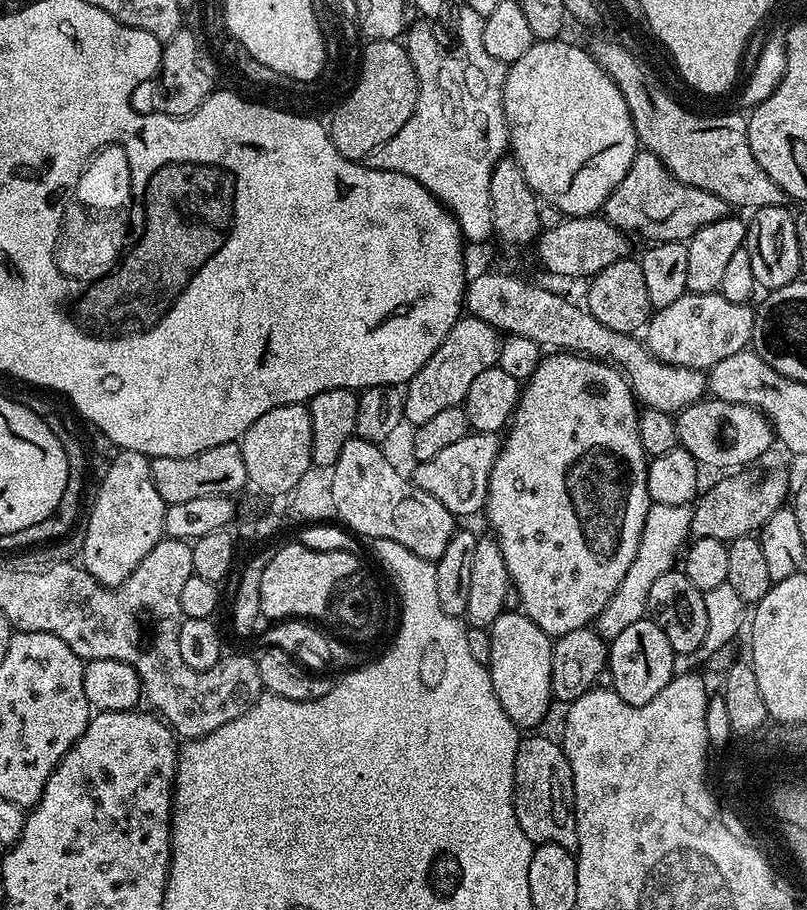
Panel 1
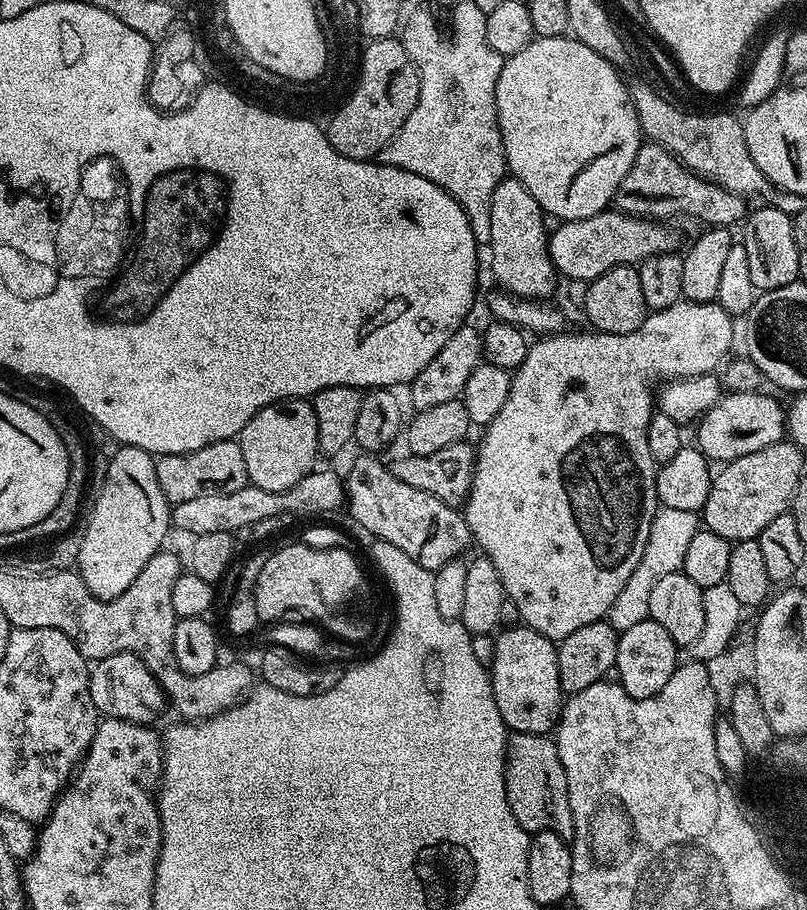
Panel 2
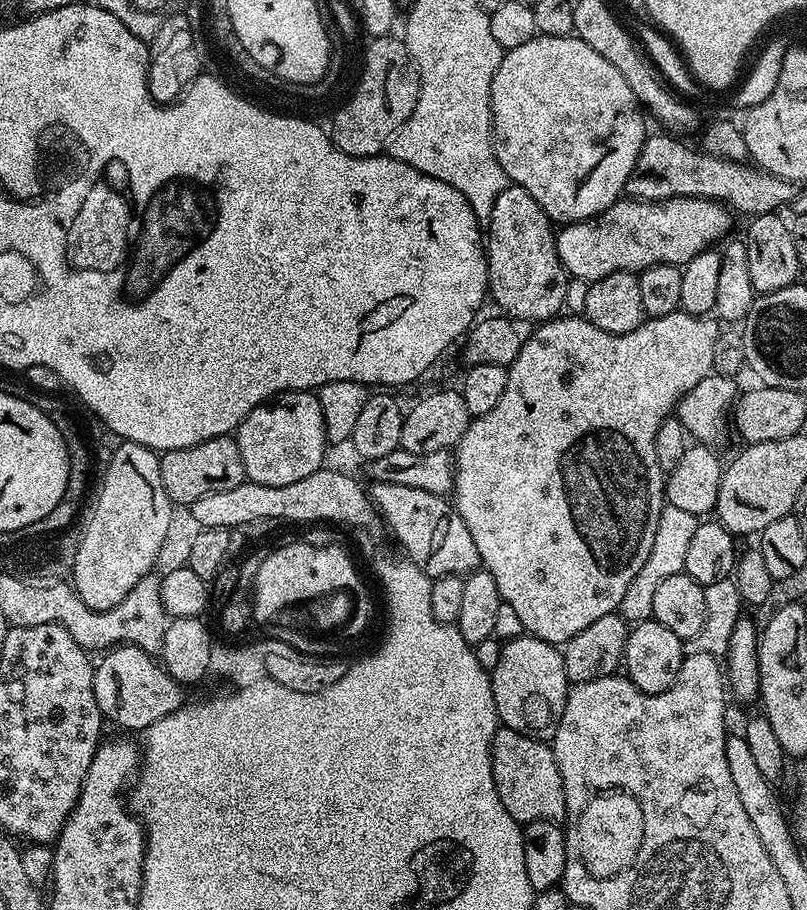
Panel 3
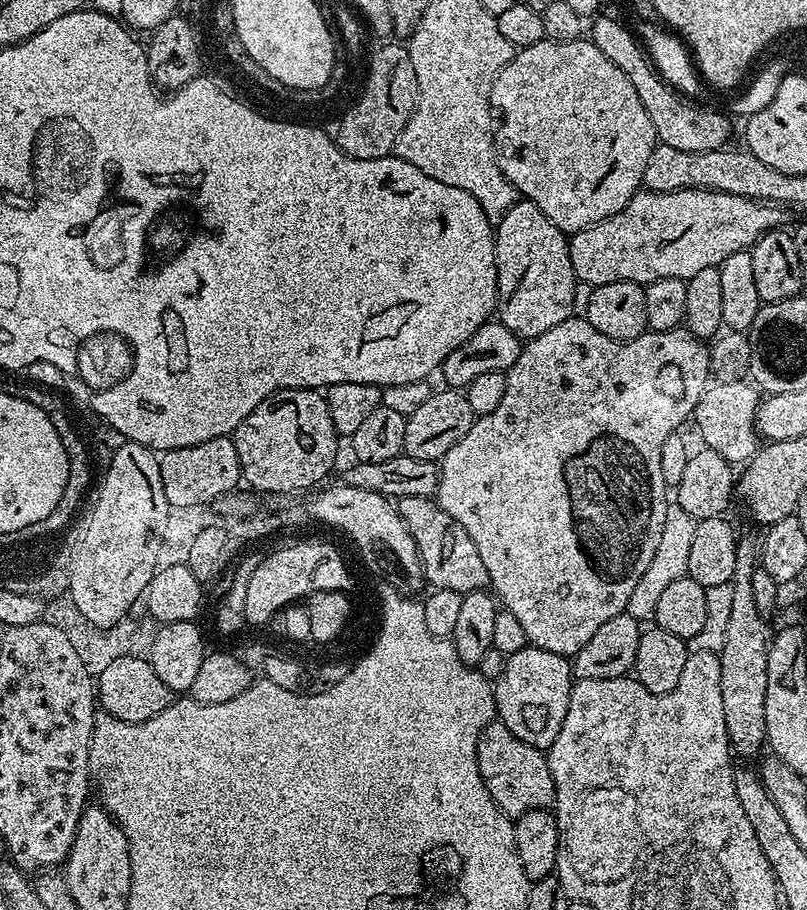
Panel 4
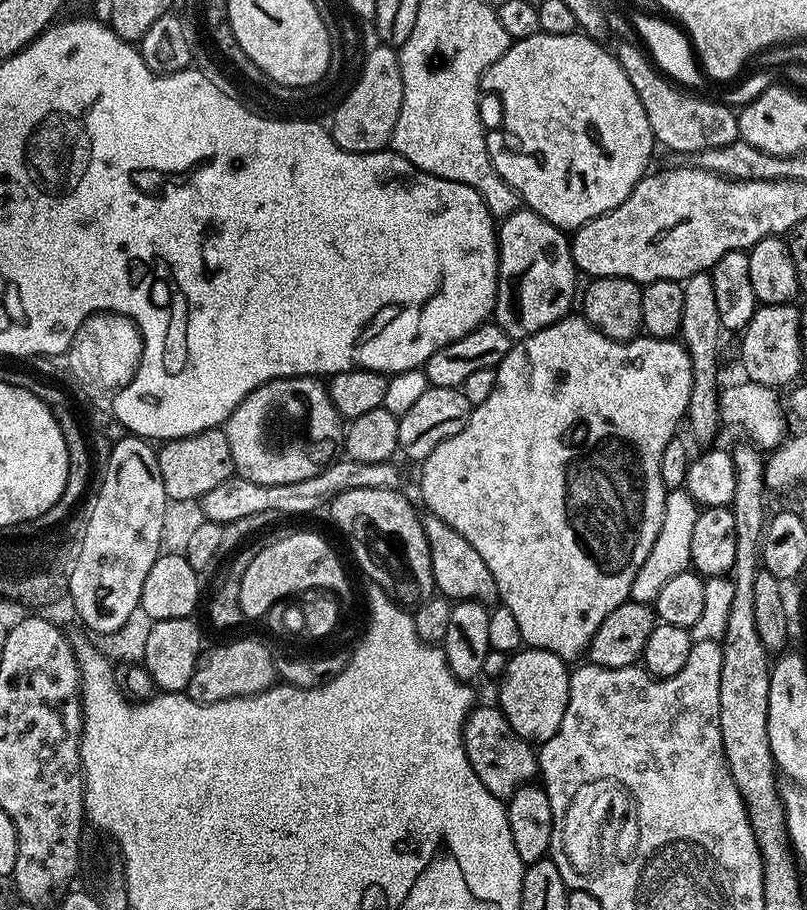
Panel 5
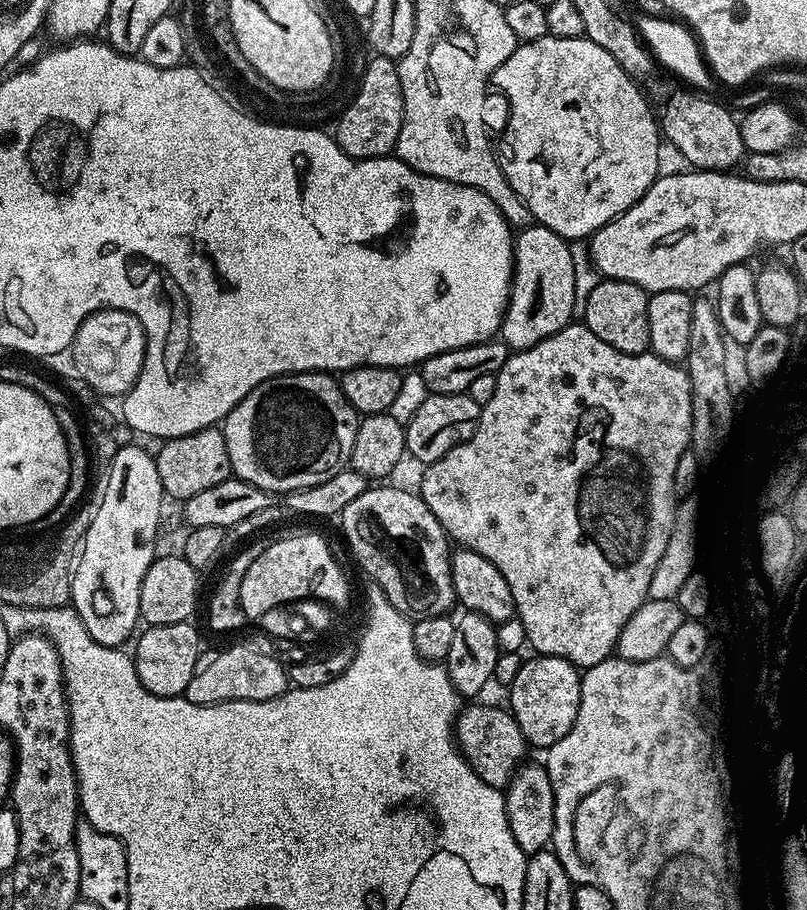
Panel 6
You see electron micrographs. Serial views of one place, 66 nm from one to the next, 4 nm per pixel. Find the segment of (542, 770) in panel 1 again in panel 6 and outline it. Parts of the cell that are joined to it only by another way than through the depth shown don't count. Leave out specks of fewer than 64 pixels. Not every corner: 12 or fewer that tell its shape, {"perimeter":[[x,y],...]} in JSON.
{"perimeter":[[461,707],[454,739],[464,761],[503,789],[526,741],[507,707]]}

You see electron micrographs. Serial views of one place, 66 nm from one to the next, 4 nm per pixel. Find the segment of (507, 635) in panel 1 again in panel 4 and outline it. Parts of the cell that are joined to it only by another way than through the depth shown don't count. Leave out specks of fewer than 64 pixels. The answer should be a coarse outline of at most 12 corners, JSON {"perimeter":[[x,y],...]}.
{"perimeter":[[525,646],[494,680],[496,716],[522,742],[558,738],[574,668]]}

